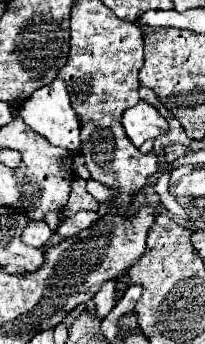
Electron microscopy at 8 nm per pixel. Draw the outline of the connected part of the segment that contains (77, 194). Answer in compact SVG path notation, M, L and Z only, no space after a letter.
M75 178L71 182L71 196L69 196L69 202L63 210L63 216L69 218L81 210L93 210L97 212L99 210L99 202L85 190L85 180L83 178Z

